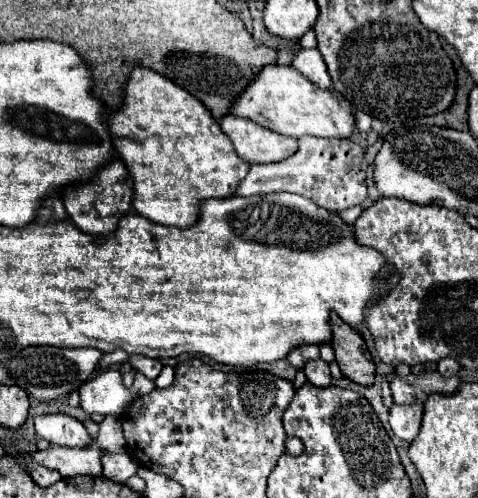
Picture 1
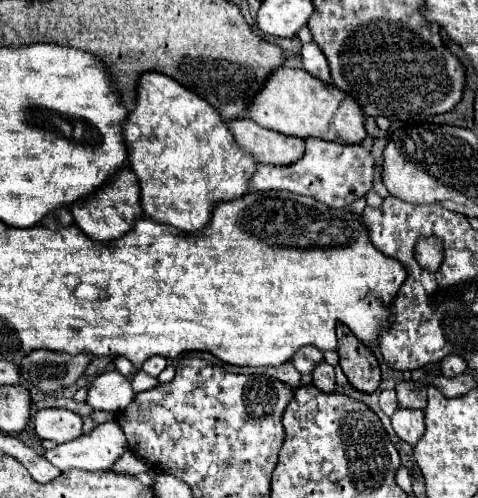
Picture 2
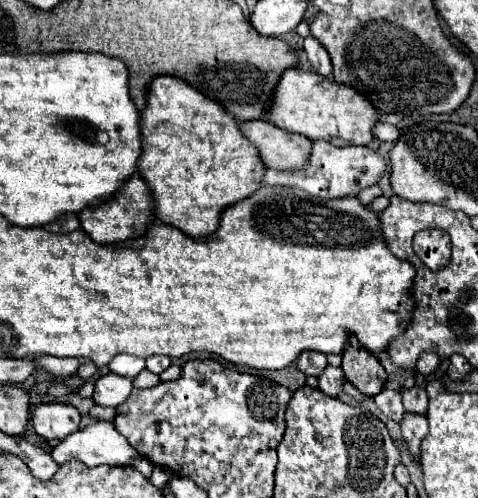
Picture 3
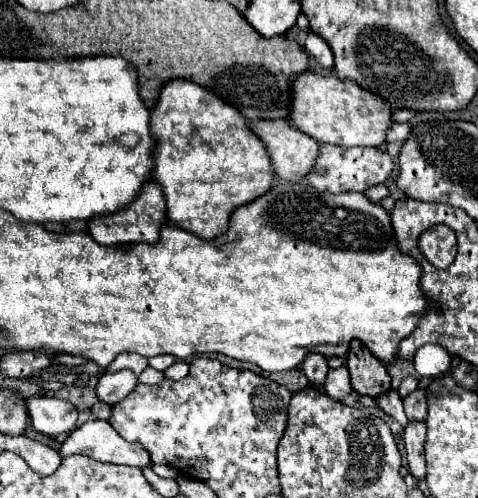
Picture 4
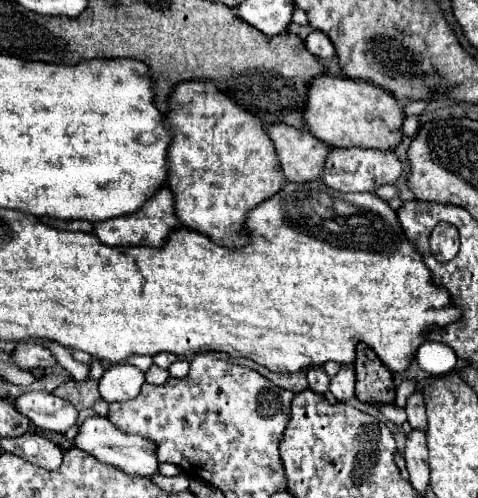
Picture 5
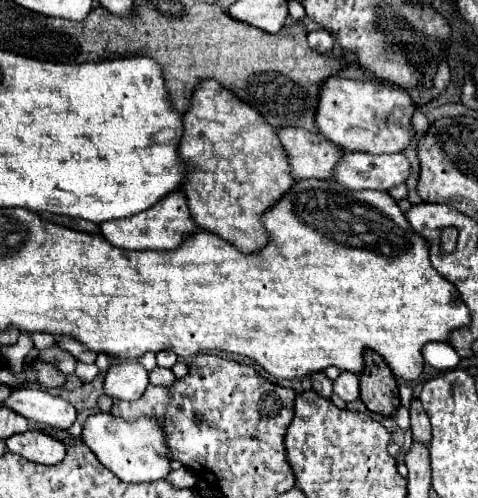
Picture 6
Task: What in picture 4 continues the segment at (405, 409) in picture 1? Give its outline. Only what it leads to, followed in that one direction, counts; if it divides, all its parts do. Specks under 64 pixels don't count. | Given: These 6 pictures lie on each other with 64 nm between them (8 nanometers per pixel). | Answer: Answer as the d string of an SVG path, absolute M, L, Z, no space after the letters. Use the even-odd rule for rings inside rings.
M410 420L404 428L404 444L408 468L414 478L422 480L426 476L426 460L424 460L424 442L426 442L426 424L418 420Z

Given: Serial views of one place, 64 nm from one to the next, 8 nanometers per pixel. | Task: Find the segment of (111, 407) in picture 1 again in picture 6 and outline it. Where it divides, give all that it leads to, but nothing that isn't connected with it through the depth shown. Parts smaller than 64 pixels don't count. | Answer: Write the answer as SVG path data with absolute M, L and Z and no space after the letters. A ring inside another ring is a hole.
M138 362L110 366L104 376L104 394L114 400L136 400L148 386L148 372Z

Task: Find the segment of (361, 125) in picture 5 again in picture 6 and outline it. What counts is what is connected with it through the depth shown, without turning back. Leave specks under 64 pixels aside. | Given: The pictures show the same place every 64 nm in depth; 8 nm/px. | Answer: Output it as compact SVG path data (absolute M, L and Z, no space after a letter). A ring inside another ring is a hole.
M330 76L324 84L320 84L320 100L314 120L318 132L342 150L392 154L402 152L414 136L414 130L410 128L414 112L414 100L402 88L388 88L382 82Z

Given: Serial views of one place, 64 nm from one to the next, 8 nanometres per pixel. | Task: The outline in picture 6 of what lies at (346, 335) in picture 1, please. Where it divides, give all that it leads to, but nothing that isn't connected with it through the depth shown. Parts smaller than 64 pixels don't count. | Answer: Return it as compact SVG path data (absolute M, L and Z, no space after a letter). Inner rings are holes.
M372 350L364 352L364 370L360 374L360 400L368 410L390 416L400 406L398 386L388 364Z

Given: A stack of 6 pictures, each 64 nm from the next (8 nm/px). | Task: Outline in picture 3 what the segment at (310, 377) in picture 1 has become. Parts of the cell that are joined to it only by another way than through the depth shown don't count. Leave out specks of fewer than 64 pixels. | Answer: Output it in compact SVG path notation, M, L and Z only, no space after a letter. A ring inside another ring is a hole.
M326 366L324 372L318 376L318 388L328 396L338 396L342 392L342 378L344 378L342 368Z

